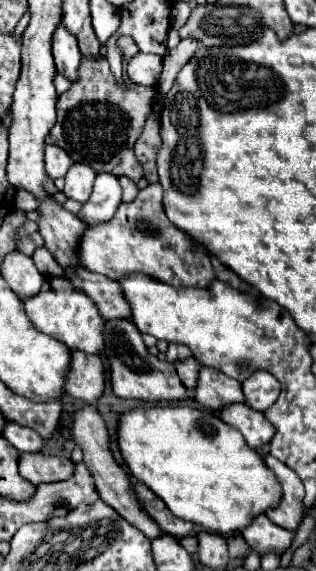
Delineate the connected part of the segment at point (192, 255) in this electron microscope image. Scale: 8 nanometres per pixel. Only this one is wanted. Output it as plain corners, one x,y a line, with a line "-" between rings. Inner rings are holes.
150,183
138,193
132,203
122,203
110,221
99,225
86,225
76,247
78,263
88,271
102,273
112,279
142,271
176,287
208,287
210,281
216,277
208,253
192,237
188,237
188,233
180,231
174,223
170,223
164,211
160,213
160,201
160,183

